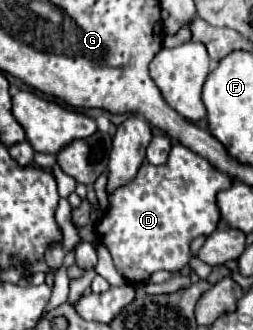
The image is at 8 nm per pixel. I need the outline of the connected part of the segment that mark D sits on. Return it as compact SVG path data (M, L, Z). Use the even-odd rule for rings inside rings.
M174 144L168 156L168 162L162 166L154 166L144 162L138 168L138 174L132 182L116 188L114 192L108 192L110 208L102 214L102 218L96 222L96 232L102 236L102 244L112 254L114 266L120 272L120 276L128 284L140 284L150 274L158 270L182 270L190 260L190 244L200 234L212 234L218 228L220 222L220 210L216 204L216 194L230 188L232 178L224 172L218 172L208 160L202 160L202 156L190 152L190 148L182 144Z

